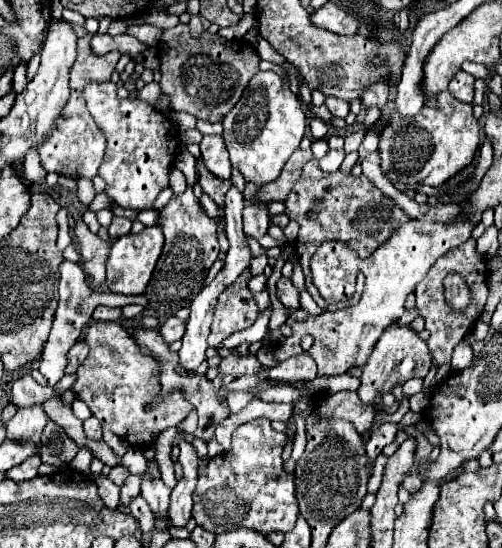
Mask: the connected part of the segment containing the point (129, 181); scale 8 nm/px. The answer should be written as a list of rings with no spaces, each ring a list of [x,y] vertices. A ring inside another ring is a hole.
[[[90,82],[84,90],[86,106],[104,132],[108,146],[98,174],[106,182],[106,194],[122,208],[150,210],[156,196],[168,188],[168,174],[178,154],[178,130],[172,120],[138,98],[120,100],[116,84]]]

